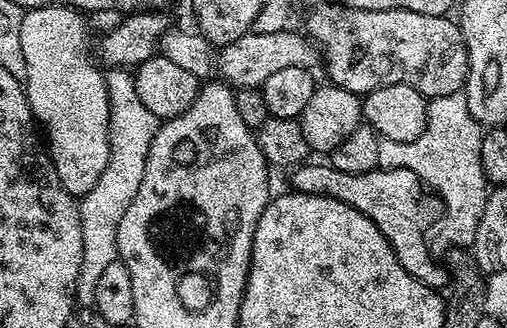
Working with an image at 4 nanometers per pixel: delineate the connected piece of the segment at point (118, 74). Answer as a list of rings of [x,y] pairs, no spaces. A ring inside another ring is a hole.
[[[112,68],[107,71],[108,99],[110,100],[110,124],[108,134],[112,137],[112,151],[108,157],[98,184],[79,199],[80,223],[82,224],[82,268],[76,285],[77,307],[92,306],[96,301],[96,289],[102,272],[111,262],[117,261],[116,241],[118,224],[130,208],[130,200],[138,196],[138,184],[142,184],[142,172],[146,172],[146,156],[158,129],[158,120],[146,104],[138,98],[136,79],[127,69]]]

